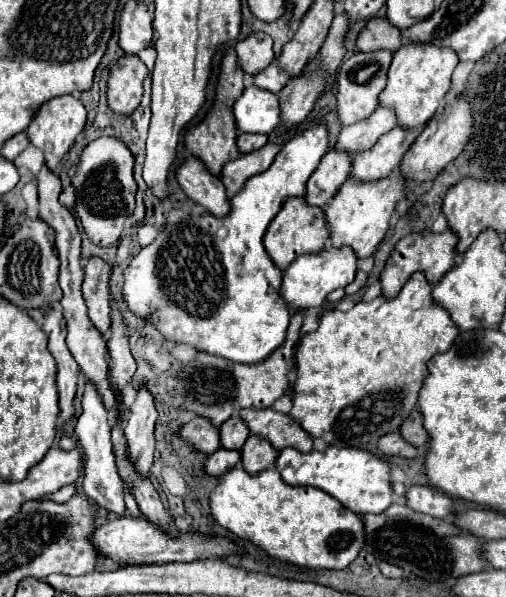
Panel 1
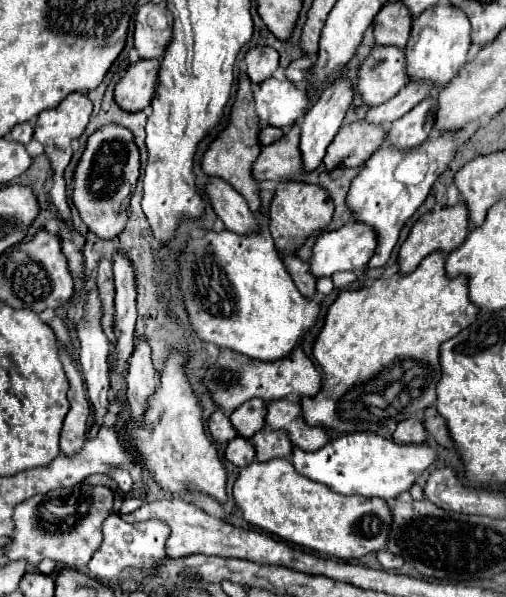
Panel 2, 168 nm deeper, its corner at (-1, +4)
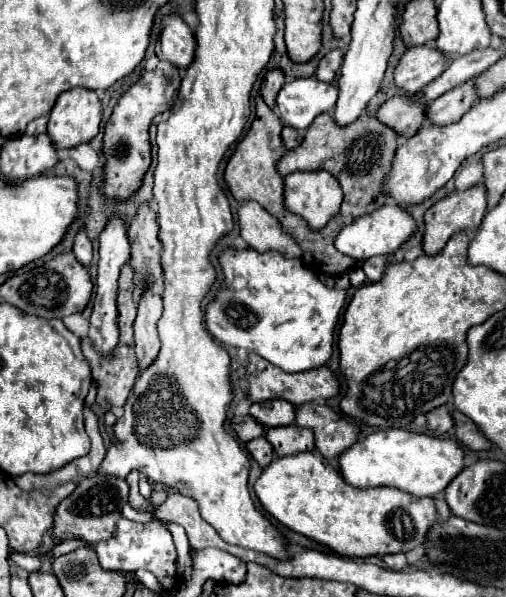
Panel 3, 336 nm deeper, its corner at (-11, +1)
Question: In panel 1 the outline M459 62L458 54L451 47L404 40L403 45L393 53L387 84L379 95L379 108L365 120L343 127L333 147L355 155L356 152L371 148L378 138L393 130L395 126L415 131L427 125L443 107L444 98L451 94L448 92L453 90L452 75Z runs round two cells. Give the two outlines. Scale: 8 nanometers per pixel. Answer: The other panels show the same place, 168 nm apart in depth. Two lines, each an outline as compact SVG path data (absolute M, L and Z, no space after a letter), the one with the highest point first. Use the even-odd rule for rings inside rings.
M403 41L393 53L387 84L379 95L381 107L393 108L398 127L415 131L427 125L443 107L444 98L452 91L452 75L459 64L458 54L451 47L437 47L432 43Z
M379 105L379 108L365 120L343 127L333 147L355 155L356 152L371 148L378 138L393 130L395 126L398 126L398 123L393 108Z

